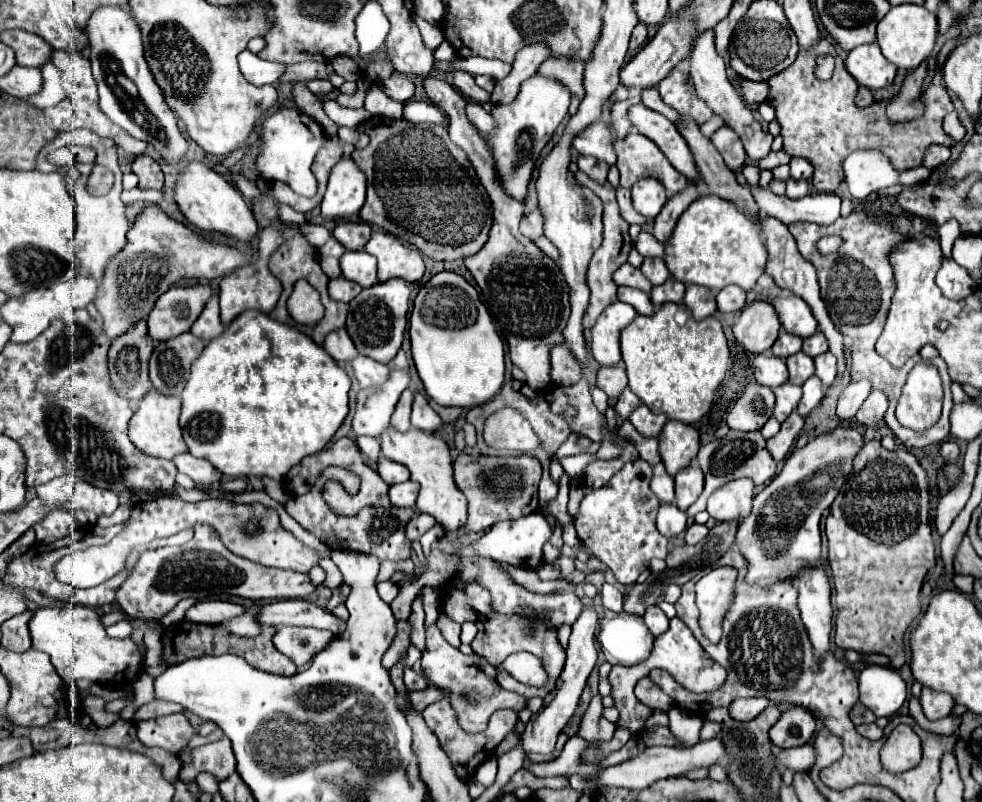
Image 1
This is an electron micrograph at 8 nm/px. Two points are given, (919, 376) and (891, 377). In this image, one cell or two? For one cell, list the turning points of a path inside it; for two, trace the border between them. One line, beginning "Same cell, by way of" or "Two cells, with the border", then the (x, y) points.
Two cells, with the border (926, 360), (924, 362), (918, 363), (908, 373), (905, 385), (903, 386), (901, 392), (901, 397), (899, 398), (896, 407), (897, 417)

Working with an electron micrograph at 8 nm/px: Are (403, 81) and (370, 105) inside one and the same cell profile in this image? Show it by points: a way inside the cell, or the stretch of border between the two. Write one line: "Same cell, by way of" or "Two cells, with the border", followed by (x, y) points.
Two cells, with the border (379, 84), (381, 90), (383, 90), (383, 92), (387, 94), (389, 98), (391, 98), (391, 100), (402, 102), (402, 105), (404, 105)

